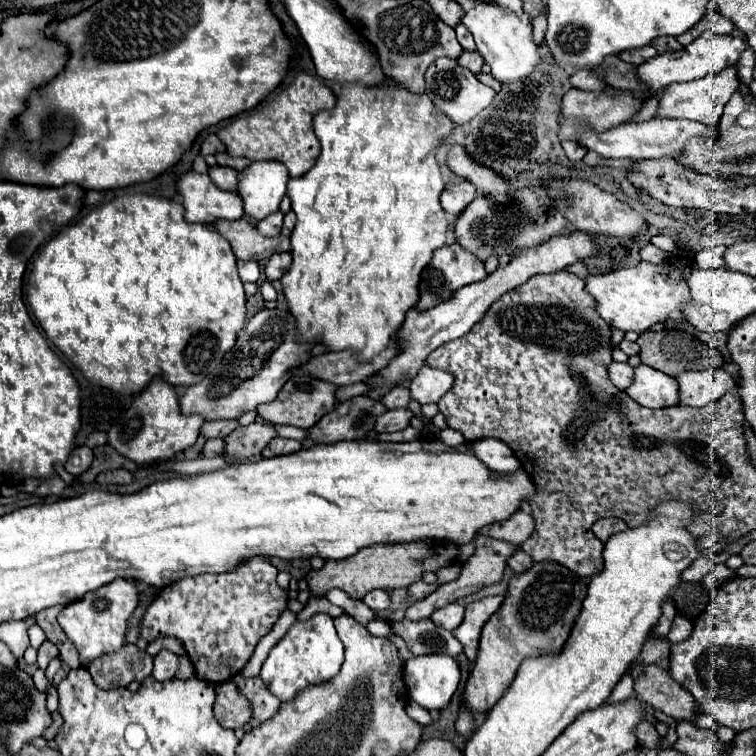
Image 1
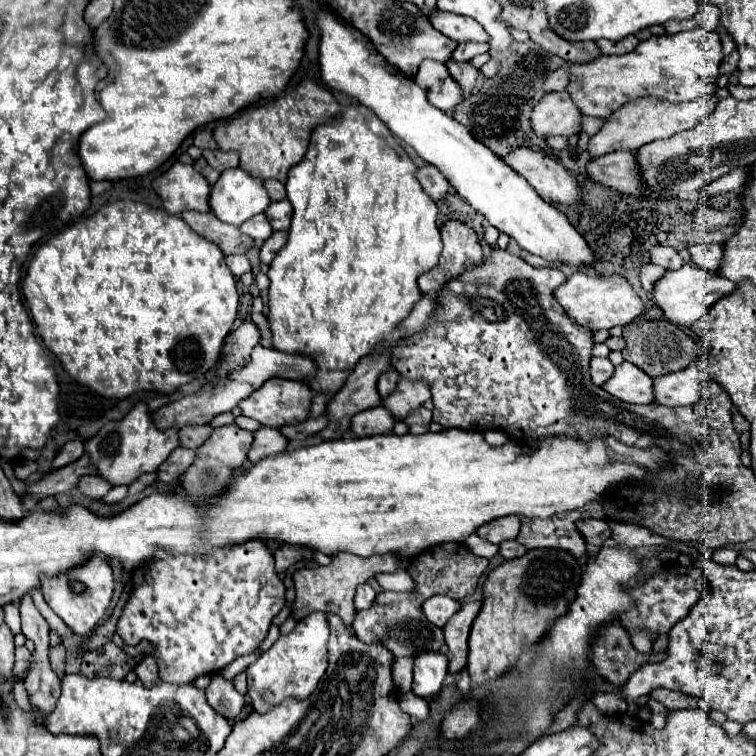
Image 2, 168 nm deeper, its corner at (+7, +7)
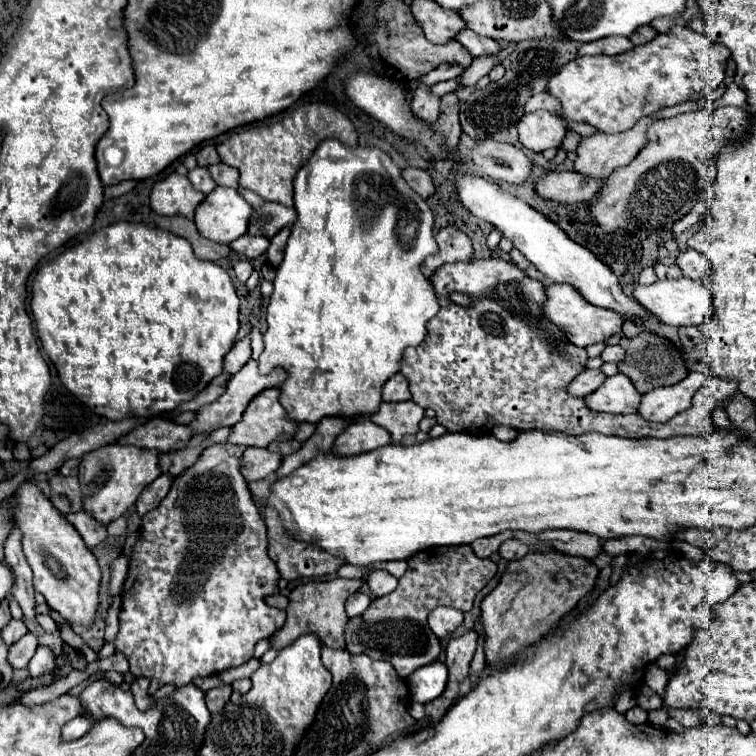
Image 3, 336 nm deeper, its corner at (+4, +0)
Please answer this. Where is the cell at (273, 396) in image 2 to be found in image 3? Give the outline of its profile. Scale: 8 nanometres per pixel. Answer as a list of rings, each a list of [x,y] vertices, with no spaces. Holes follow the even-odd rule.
[[[267,388],[249,402],[241,422],[231,430],[227,444],[267,448],[271,442],[293,438],[297,426],[299,424],[287,420],[287,414],[279,404],[279,390]]]

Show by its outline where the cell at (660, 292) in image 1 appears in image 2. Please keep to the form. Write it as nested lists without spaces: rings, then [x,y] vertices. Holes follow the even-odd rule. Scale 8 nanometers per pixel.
[[[576,271],[572,277],[568,277],[566,283],[562,283],[554,291],[554,297],[558,299],[558,303],[562,303],[562,307],[566,309],[566,313],[578,325],[584,325],[590,331],[612,329],[616,325],[624,327],[630,321],[634,321],[636,317],[640,317],[644,313],[644,307],[646,307],[644,301],[640,299],[640,295],[634,291],[632,283],[624,275],[600,277],[600,275],[588,275],[588,273]]]

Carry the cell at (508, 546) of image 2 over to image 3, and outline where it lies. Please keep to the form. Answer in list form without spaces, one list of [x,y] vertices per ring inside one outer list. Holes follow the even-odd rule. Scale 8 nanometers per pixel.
[[[515,538],[503,542],[501,548],[499,548],[499,554],[501,554],[501,558],[505,558],[505,560],[519,560],[519,558],[523,558],[527,552],[529,552],[529,548],[527,548],[523,542],[515,540]]]

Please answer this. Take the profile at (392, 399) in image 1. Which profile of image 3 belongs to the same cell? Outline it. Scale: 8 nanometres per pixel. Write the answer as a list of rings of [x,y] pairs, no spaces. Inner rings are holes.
[[[395,374],[383,386],[383,402],[401,402],[401,400],[411,400],[409,382],[403,374]]]

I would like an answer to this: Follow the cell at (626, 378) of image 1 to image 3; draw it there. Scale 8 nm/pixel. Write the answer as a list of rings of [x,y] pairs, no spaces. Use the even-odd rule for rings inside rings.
[[[583,370],[581,374],[577,374],[571,384],[569,384],[569,392],[571,396],[587,396],[589,392],[597,390],[605,380],[605,374],[601,370]]]

